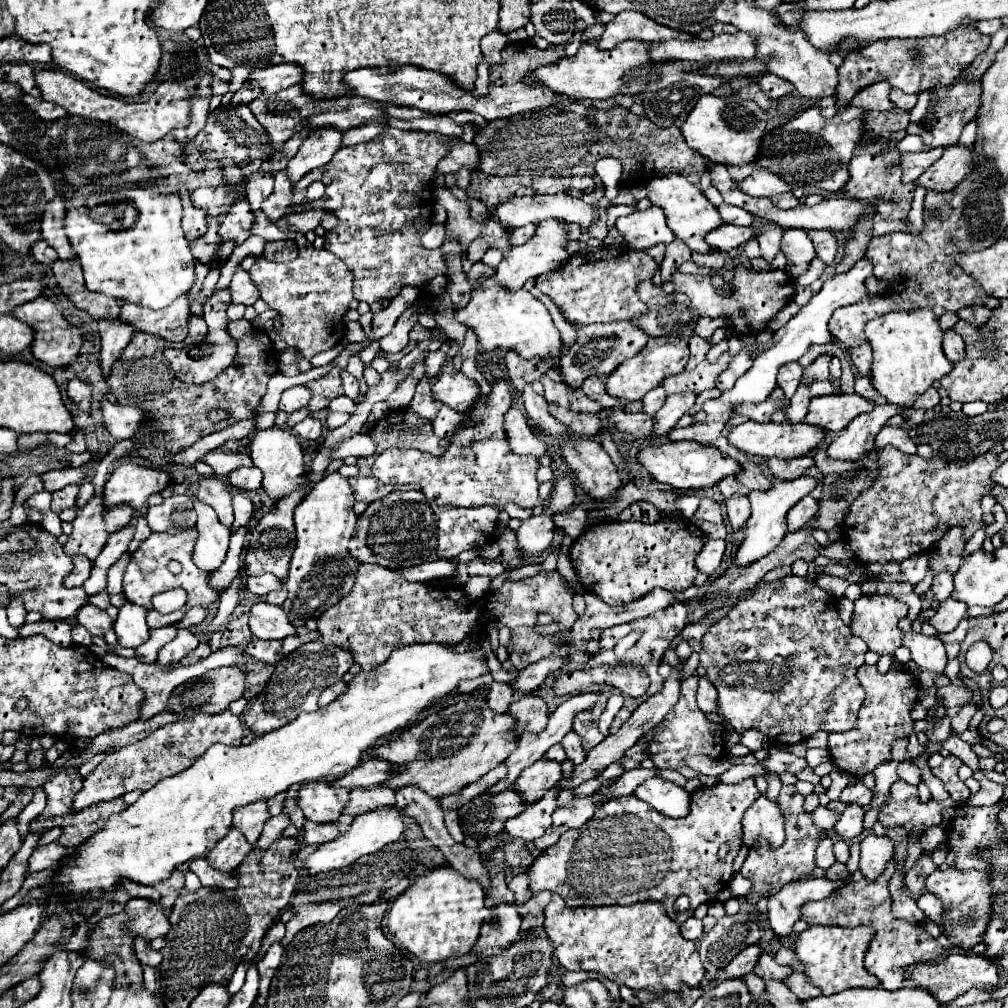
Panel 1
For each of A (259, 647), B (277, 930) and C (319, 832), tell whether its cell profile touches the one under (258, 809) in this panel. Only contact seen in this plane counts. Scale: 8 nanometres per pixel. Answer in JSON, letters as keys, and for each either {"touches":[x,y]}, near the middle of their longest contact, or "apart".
{"A":"apart","B":"apart","C":"apart"}

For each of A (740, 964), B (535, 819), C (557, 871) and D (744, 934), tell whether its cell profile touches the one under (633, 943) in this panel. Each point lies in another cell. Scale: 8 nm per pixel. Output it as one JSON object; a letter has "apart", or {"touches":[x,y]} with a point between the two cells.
{"A":"apart","B":"apart","C":{"touches":[618,904]},"D":{"touches":[700,959]}}

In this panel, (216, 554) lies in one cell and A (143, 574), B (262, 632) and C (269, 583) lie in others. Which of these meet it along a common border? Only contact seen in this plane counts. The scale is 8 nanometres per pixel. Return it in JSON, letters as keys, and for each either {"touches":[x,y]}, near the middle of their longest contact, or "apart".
{"A":{"touches":[193,552]},"B":"apart","C":"apart"}

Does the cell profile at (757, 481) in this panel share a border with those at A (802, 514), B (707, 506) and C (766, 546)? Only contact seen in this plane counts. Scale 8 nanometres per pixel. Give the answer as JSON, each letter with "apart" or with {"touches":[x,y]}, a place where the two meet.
{"A":"apart","B":"apart","C":{"touches":[764,489]}}

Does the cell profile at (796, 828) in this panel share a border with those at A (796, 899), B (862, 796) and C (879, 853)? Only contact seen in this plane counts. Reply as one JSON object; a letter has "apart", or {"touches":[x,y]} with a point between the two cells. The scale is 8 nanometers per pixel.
{"A":{"touches":[788,883]},"B":"apart","C":"apart"}

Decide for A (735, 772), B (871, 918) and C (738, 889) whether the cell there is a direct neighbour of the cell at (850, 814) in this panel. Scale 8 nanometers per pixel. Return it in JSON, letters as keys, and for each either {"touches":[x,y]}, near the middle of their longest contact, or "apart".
{"A":"apart","B":"apart","C":"apart"}

